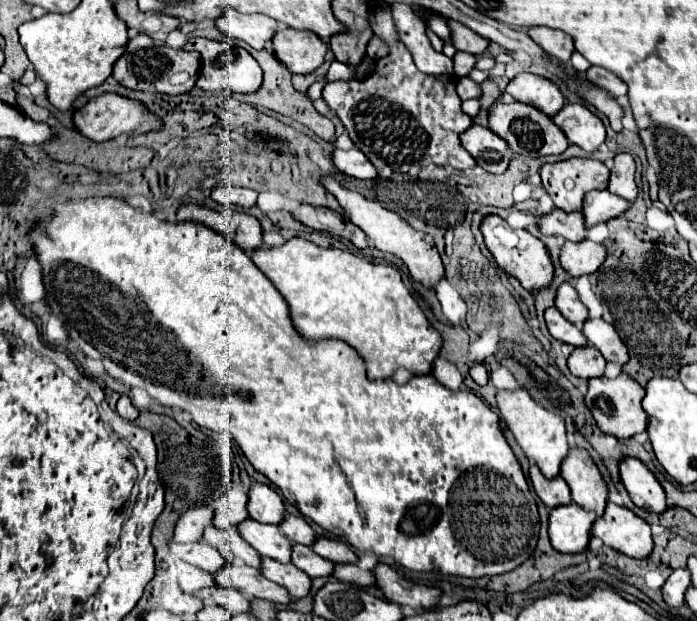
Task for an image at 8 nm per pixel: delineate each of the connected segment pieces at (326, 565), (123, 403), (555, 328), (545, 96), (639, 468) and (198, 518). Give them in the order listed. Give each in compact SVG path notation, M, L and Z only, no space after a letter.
M293 544L291 564L295 564L299 570L307 572L311 578L329 576L331 570L333 570L333 562L321 558L319 554L315 554L311 548L305 548L303 544Z
M121 396L121 398L117 400L117 412L119 412L119 416L125 418L125 420L135 420L135 418L139 416L139 410L131 404L131 400L129 400L127 396Z
M551 306L545 310L545 322L547 322L547 328L549 328L549 334L559 340L559 342L567 342L571 346L585 346L587 340L583 336L583 332L571 324L567 318L563 318L563 314Z
M517 74L505 88L507 94L511 94L515 100L521 100L525 104L531 104L545 112L547 116L553 116L559 112L565 104L565 98L555 82L551 82L545 76L537 74Z
M625 456L619 462L619 474L621 474L621 480L623 480L631 500L639 508L655 512L655 514L659 514L667 508L665 490L661 488L661 484L653 476L653 472L643 462L639 462L637 458Z
M205 506L185 510L175 522L173 540L175 542L195 542L195 540L199 540L201 530L205 526L209 526L209 520L211 520L211 510L205 508Z

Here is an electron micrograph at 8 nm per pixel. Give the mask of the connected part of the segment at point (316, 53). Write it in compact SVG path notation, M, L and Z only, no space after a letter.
M283 28L273 36L273 50L291 74L309 74L325 62L327 44L315 32Z

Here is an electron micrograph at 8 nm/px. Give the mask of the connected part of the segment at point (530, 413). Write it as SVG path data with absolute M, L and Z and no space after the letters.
M525 388L515 390L515 392L497 392L497 408L501 412L501 418L507 424L507 430L513 434L515 442L525 452L527 460L537 464L545 478L551 480L551 478L559 476L559 466L569 452L563 418L559 418L557 414L551 414L543 406L539 406Z

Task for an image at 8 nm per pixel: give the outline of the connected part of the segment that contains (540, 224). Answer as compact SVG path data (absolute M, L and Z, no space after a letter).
M553 208L549 214L541 214L537 218L537 228L541 234L547 236L563 236L565 240L583 240L587 230L583 226L583 214L581 212L561 212L559 208Z

